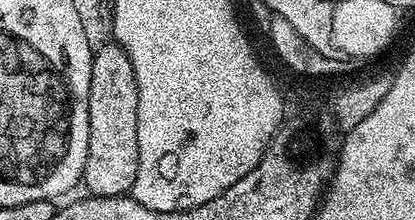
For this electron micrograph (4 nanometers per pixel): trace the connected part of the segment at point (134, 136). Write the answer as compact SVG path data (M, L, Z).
M107 41L95 48L90 69L90 97L88 112L90 113L90 137L86 149L86 165L82 187L89 196L118 197L128 195L134 185L134 177L138 177L138 81L134 77L134 67L130 59L120 48L119 43Z

